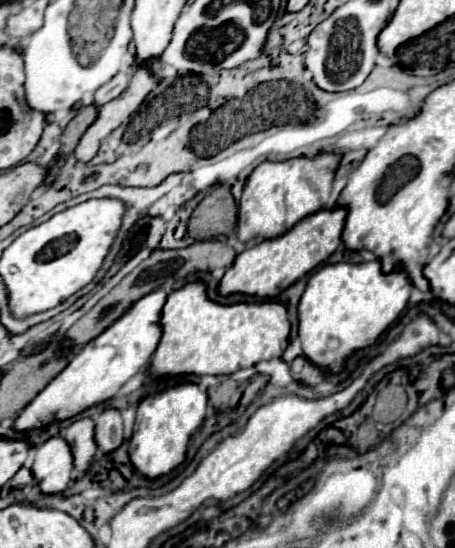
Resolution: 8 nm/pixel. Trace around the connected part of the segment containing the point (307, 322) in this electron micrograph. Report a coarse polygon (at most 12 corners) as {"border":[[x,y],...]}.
{"border":[[325,264],[299,302],[303,354],[327,372],[407,306],[405,268]]}

